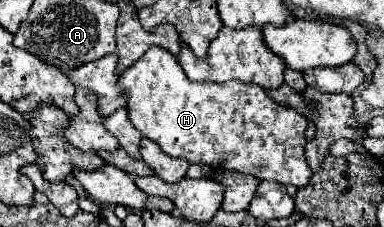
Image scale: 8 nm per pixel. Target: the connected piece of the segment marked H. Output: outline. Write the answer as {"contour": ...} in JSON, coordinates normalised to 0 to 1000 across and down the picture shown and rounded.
{"contour":[[[396,198],[365,269],[354,269],[344,295],[333,295],[333,313],[307,339],[307,374],[328,419],[328,489],[344,551],[370,586],[370,604],[411,630],[427,674],[448,692],[474,692],[490,718],[510,727],[646,762],[677,797],[698,789],[734,815],[760,806],[771,824],[792,824],[797,806],[807,806],[813,744],[792,692],[792,577],[802,551],[797,515],[781,507],[771,480],[734,471],[729,454],[708,445],[677,374],[625,357],[505,366],[479,330],[458,251],[406,198]]]}

